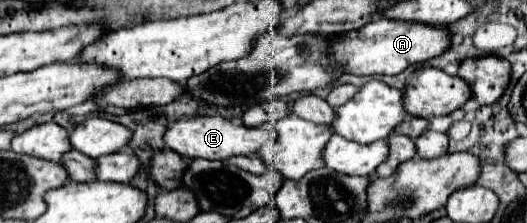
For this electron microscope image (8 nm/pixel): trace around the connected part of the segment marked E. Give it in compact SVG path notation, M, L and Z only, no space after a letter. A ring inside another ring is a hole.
M216 115L216 117L192 117L180 119L172 123L164 135L164 143L168 149L180 153L186 159L230 159L236 155L252 155L258 153L266 141L274 141L276 133L272 127L244 127L234 125L232 121Z

